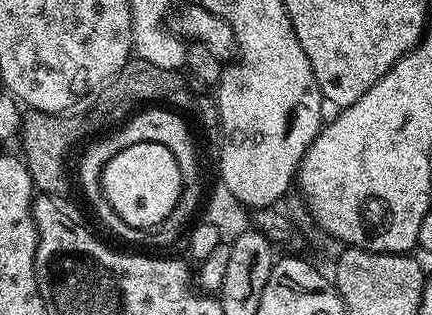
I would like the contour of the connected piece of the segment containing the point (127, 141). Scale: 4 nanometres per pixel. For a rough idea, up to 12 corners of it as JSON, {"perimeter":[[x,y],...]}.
{"perimeter":[[146,106],[86,150],[79,168],[99,224],[114,210],[100,182],[127,146],[159,142],[186,189],[200,182],[197,144],[184,115]]}

